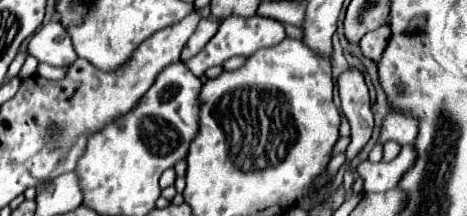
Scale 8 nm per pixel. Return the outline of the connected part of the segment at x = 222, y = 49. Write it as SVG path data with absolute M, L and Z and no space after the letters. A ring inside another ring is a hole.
M232 16L232 18L224 18L218 26L218 32L212 36L212 40L188 62L184 62L196 76L202 76L210 66L218 66L224 60L232 58L232 56L252 56L258 48L268 48L268 46L276 46L286 38L284 26L280 22L276 22L274 18L264 18L264 16L252 16L252 18L240 18L240 16Z

